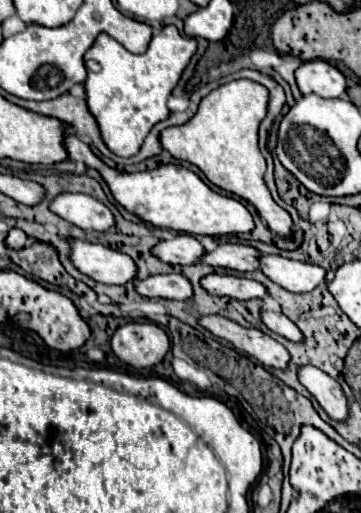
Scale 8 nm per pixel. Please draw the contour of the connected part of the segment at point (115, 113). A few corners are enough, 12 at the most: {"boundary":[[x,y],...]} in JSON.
{"boundary":[[176,26],[132,54],[98,34],[86,104],[104,144],[134,156],[168,118],[196,40]]}

